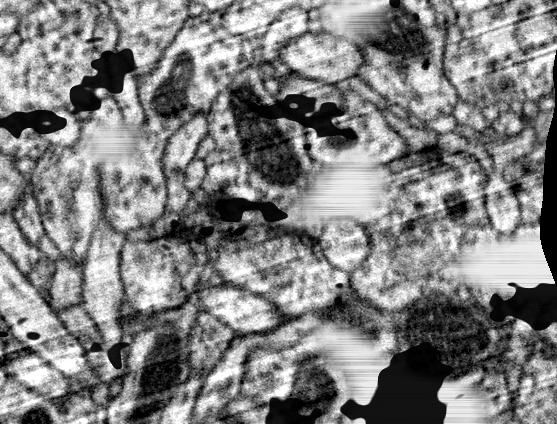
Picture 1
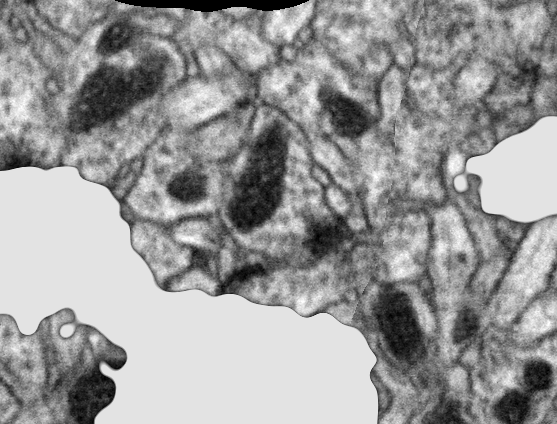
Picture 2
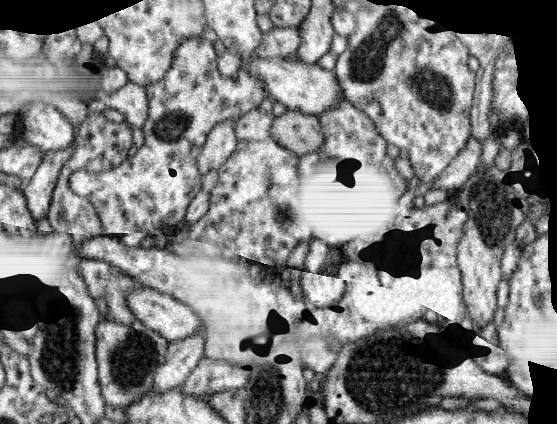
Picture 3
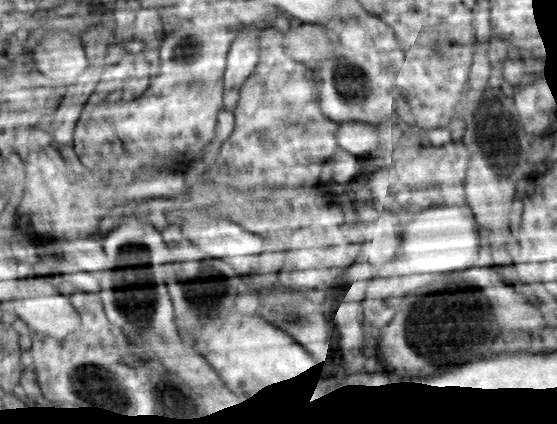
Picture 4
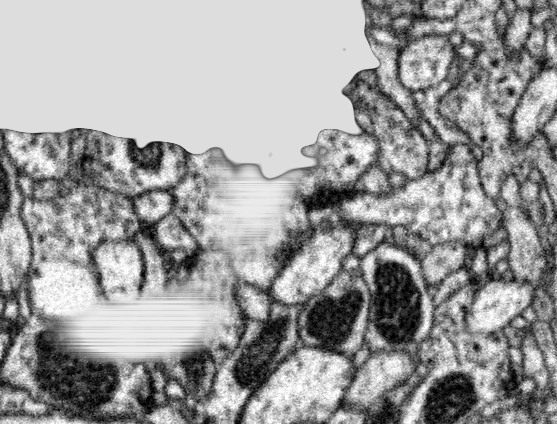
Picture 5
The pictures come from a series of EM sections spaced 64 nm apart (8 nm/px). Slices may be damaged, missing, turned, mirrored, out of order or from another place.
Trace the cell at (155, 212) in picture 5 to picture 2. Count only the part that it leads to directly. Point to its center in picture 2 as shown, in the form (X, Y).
(197, 233)

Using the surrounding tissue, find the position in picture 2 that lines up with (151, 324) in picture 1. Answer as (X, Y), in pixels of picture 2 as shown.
(411, 297)

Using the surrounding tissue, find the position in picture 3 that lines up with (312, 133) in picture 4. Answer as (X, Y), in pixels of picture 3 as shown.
(287, 219)

